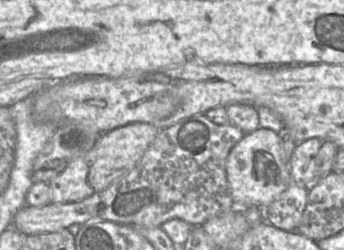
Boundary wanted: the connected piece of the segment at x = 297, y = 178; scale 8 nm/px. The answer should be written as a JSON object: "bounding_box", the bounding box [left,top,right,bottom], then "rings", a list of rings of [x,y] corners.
{"bounding_box":[289,138,324,187],"rings":[[[311,138],[295,147],[289,162],[292,183],[309,187],[318,180],[316,157],[324,142]]]}

